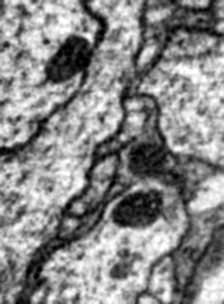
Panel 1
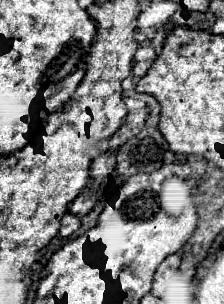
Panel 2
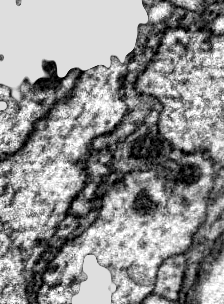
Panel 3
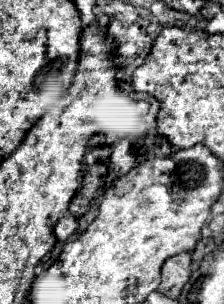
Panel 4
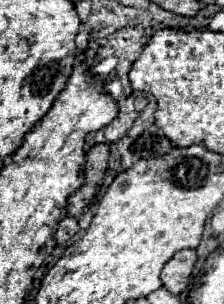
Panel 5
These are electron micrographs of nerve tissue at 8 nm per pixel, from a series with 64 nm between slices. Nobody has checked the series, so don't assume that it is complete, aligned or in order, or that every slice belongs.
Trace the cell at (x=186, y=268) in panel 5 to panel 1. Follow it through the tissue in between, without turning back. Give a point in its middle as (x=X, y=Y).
(x=162, y=282)

